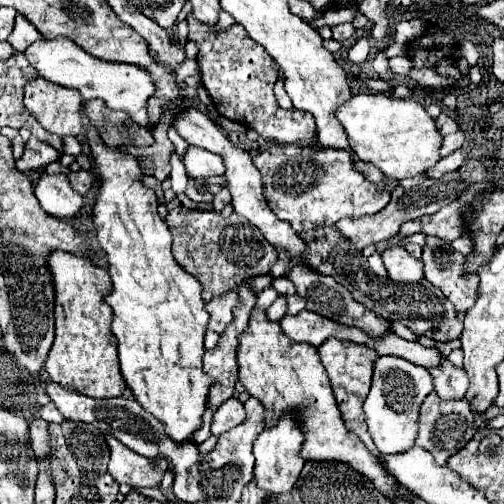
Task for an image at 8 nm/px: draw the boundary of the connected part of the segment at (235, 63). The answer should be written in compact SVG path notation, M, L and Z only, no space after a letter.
M187 14L189 40L199 46L197 64L201 70L201 82L207 88L217 112L233 122L253 128L261 138L277 144L317 144L315 120L309 112L283 110L273 96L273 84L277 82L277 66L271 56L249 38L241 24L233 24L225 32L217 26L201 24L193 14Z

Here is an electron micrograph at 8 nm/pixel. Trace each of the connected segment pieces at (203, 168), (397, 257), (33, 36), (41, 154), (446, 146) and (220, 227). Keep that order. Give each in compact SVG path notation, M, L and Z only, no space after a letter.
M189 146L183 154L183 164L187 168L187 176L191 180L207 180L213 176L221 176L225 172L221 156L207 152L199 146Z
M391 246L383 254L385 268L389 272L389 278L393 282L405 282L405 284L419 284L425 280L423 274L423 260L407 254L401 246Z
M17 14L15 28L13 28L13 32L9 34L7 42L9 42L17 52L23 52L29 44L33 44L33 42L37 42L37 40L41 40L41 34L37 32L37 28L35 28L29 20L25 20L21 14Z
M31 136L27 142L25 142L25 154L23 158L19 158L15 162L17 170L19 172L31 172L31 170L39 170L39 168L45 168L47 164L59 160L61 152L41 140L37 140L35 136Z
M459 130L459 132L455 132L455 134L445 136L443 146L441 146L441 156L447 156L447 154L451 154L453 150L461 148L465 140L467 140L467 132L465 132L465 130Z
M177 206L169 210L165 222L173 234L173 256L201 282L201 296L205 302L229 288L235 288L237 282L249 276L267 274L279 258L277 250L261 236L261 232L257 232L253 224L241 222L241 216L235 212L229 218L223 218L213 210L189 210L185 206Z

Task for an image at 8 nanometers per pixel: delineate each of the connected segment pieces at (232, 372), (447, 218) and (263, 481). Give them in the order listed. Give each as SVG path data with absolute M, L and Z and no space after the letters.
M241 288L241 308L237 308L233 324L229 324L229 328L221 334L219 344L203 354L203 372L215 380L209 388L207 398L207 406L211 410L215 410L223 404L223 400L233 396L233 386L237 380L239 336L247 330L247 320L255 300L257 298L253 296L253 292L249 292L249 288Z
M453 202L431 216L421 216L417 220L405 222L399 230L399 238L407 238L415 232L423 232L427 236L435 236L441 240L459 238L465 232L461 232L461 220L457 220L457 208L461 208L461 204Z
M283 416L279 420L277 426L273 426L271 430L265 428L259 438L255 440L255 482L257 488L265 490L267 494L283 494L283 492L291 492L291 488L295 486L299 472L305 464L305 460L299 456L303 444L303 432L295 426L293 416Z

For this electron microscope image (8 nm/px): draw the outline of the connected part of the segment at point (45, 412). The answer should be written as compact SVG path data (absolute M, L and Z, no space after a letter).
M49 402L48 404L42 406L40 409L40 416L48 423L53 422L60 424L65 420L63 415L59 414L59 410L55 408L55 404L53 404L53 402Z

